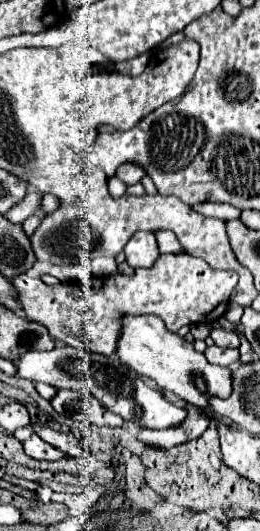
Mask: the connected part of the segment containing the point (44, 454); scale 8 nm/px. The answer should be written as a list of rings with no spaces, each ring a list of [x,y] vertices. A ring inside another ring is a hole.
[[[31,434],[25,442],[23,442],[23,448],[25,452],[31,456],[31,458],[37,458],[37,460],[59,460],[63,458],[63,454],[53,448],[51,444],[47,444],[45,440],[41,440],[37,434]]]

